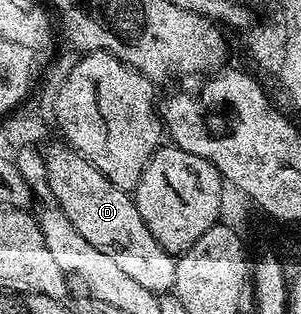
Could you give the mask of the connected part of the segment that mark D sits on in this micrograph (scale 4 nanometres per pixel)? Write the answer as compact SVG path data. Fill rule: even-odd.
M68 145L53 147L44 152L49 188L53 194L52 202L83 233L83 237L99 253L107 253L118 263L123 273L128 273L134 281L139 281L143 289L154 293L172 292L175 281L175 265L177 259L164 251L155 241L151 229L139 217L139 209L133 202L130 192L119 189L85 160L78 151Z

